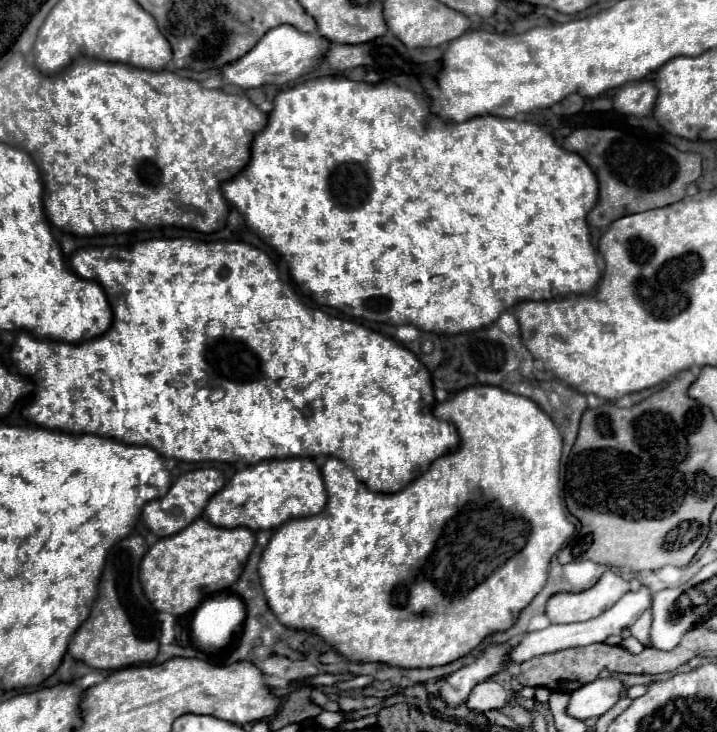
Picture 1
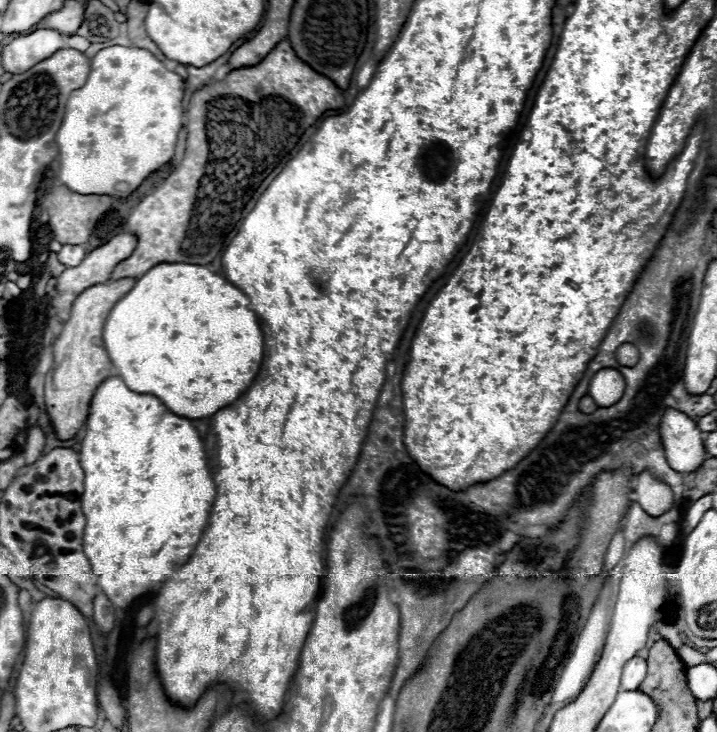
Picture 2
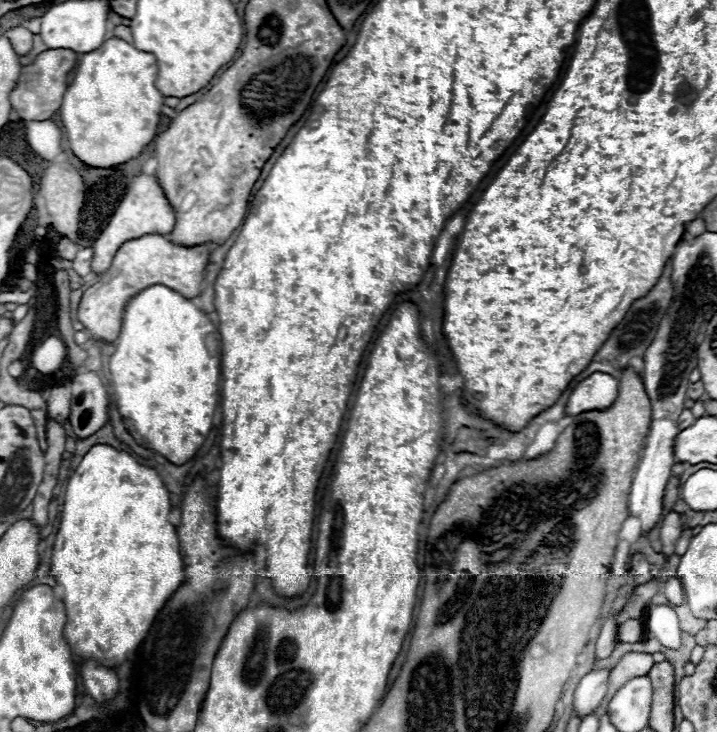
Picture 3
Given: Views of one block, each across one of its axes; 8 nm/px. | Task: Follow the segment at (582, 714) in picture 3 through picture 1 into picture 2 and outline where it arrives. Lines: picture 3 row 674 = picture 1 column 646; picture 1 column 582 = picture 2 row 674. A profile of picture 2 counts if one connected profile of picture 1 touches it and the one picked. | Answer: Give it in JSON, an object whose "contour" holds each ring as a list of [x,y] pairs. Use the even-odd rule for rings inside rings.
{"contour":[[[634,656],[626,662],[620,678],[620,690],[638,690],[640,682],[646,678],[646,660]]]}

